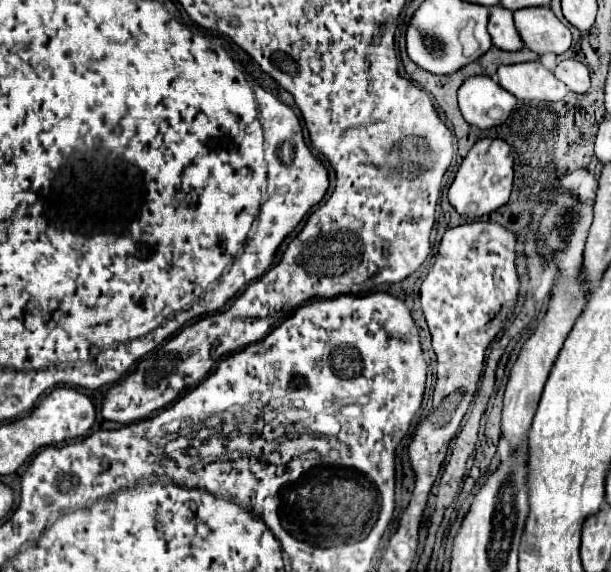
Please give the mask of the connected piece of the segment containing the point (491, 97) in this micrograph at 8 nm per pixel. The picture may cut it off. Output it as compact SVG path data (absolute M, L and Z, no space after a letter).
M478 75L470 77L458 89L458 105L468 125L490 129L508 119L516 107L516 97L502 89L492 77Z

